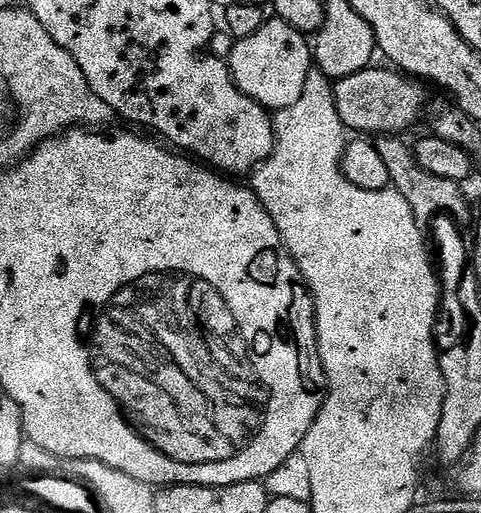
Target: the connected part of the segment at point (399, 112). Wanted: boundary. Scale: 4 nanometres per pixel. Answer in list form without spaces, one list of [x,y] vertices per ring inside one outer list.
[[[370,67],[338,80],[333,86],[335,107],[346,130],[357,135],[405,135],[425,105],[425,93],[416,80],[392,68]]]

